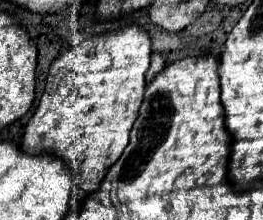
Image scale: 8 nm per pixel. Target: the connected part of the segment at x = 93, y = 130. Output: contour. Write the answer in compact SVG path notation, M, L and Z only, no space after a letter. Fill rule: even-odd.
M125 25L83 39L71 51L61 53L53 59L41 101L27 121L23 149L59 155L77 171L77 187L83 193L95 191L107 167L121 157L129 143L129 131L143 101L149 55L151 35L141 25Z

